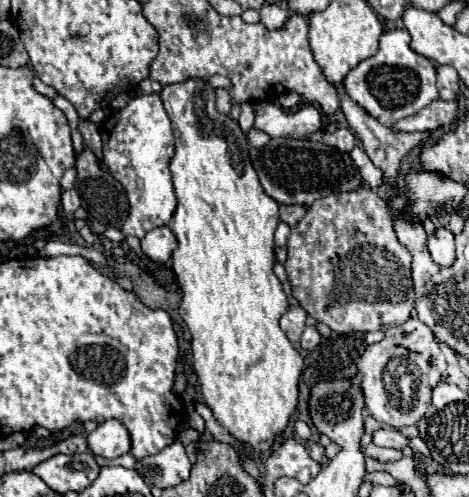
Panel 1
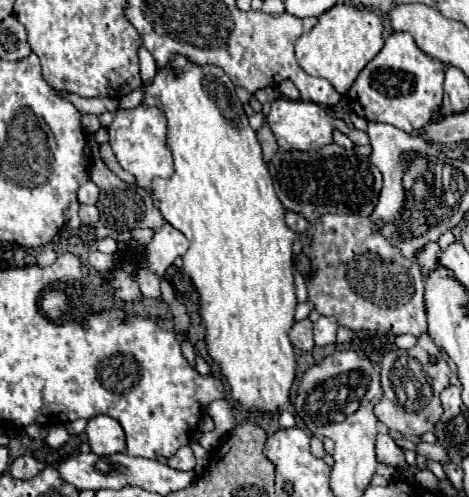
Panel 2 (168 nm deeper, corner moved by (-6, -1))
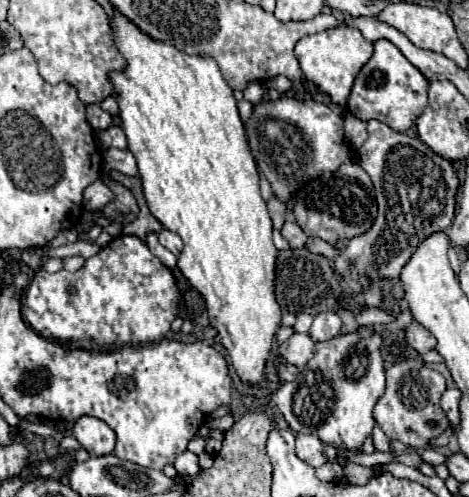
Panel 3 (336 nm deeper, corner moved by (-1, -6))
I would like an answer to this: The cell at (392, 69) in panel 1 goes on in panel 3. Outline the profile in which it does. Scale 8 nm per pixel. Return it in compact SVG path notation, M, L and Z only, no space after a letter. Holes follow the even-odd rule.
M378 40L374 42L372 58L362 66L354 80L348 98L348 110L364 122L374 118L388 124L396 132L406 132L416 124L428 106L428 86L430 84L424 74L412 66L392 42Z

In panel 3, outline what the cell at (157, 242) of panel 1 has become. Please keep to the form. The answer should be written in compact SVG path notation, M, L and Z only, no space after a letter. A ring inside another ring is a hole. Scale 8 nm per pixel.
M162 230L160 234L158 234L158 240L160 240L160 244L164 246L164 248L168 248L172 254L180 254L182 252L182 240L178 238L178 234L174 234L174 232L170 232L170 230Z

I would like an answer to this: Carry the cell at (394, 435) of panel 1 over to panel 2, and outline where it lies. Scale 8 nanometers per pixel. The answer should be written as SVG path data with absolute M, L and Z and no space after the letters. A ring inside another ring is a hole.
M419 443L417 445L417 453L419 455L423 455L423 457L427 457L427 459L431 459L431 461L437 461L437 463L441 463L441 465L445 465L445 463L451 463L451 459L447 457L447 451L443 449L443 445L439 445L439 443Z

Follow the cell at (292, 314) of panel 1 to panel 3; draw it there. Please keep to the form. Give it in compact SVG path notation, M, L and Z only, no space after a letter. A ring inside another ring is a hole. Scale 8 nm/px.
M292 334L284 344L280 344L280 354L286 362L302 368L314 356L314 342L308 334Z

